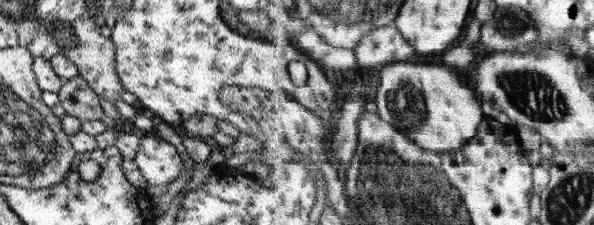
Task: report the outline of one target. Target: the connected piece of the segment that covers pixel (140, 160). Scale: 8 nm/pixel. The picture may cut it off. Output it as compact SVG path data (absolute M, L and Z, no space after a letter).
M146 135L139 140L132 160L145 178L146 191L154 199L166 192L166 186L183 170L174 146L160 136Z

